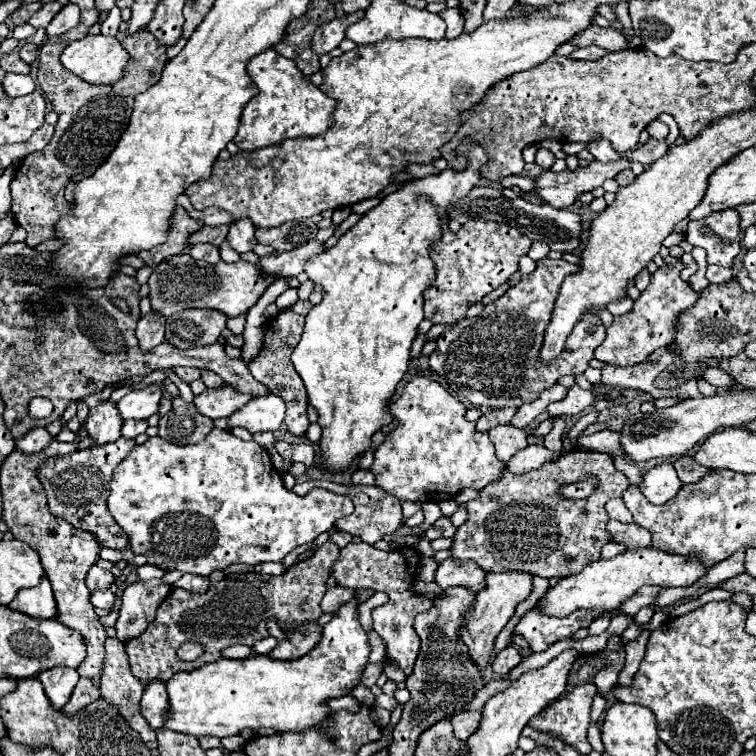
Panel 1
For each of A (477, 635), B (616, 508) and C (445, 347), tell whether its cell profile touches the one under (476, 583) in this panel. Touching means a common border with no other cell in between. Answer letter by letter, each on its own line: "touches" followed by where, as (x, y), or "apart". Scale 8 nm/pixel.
A: touches (484, 583)
B: apart
C: apart

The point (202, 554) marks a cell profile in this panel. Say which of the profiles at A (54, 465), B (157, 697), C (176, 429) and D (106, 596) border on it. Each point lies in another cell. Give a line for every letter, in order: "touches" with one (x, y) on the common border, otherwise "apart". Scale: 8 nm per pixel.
A: touches (108, 496)
B: apart
C: touches (187, 443)
D: apart

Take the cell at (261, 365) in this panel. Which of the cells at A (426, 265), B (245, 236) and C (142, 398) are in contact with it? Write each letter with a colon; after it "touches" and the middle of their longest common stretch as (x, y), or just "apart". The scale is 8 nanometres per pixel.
A: touches (294, 366)
B: apart
C: apart

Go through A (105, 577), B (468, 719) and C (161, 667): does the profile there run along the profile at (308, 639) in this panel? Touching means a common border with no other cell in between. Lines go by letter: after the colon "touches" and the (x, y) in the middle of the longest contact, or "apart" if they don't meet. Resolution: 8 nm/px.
A: apart
B: apart
C: touches (300, 626)

